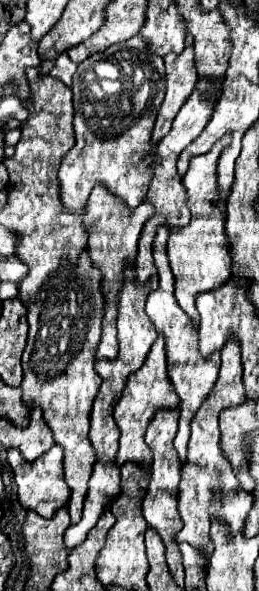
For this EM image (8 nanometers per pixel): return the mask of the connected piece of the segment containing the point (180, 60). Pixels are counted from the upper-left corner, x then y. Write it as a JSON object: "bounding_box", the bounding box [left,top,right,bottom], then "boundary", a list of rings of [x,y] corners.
{"bounding_box":[152,35,198,145],"boundary":[[[186,35],[184,51],[180,55],[168,53],[164,57],[166,73],[168,73],[166,97],[164,97],[164,103],[162,103],[158,119],[156,119],[156,127],[154,127],[154,133],[152,133],[152,145],[158,145],[160,139],[168,133],[176,113],[180,111],[180,105],[184,105],[184,97],[188,97],[188,93],[192,93],[192,89],[198,81],[198,71],[196,71],[196,65],[194,65],[192,45],[194,45],[192,35]]]}

